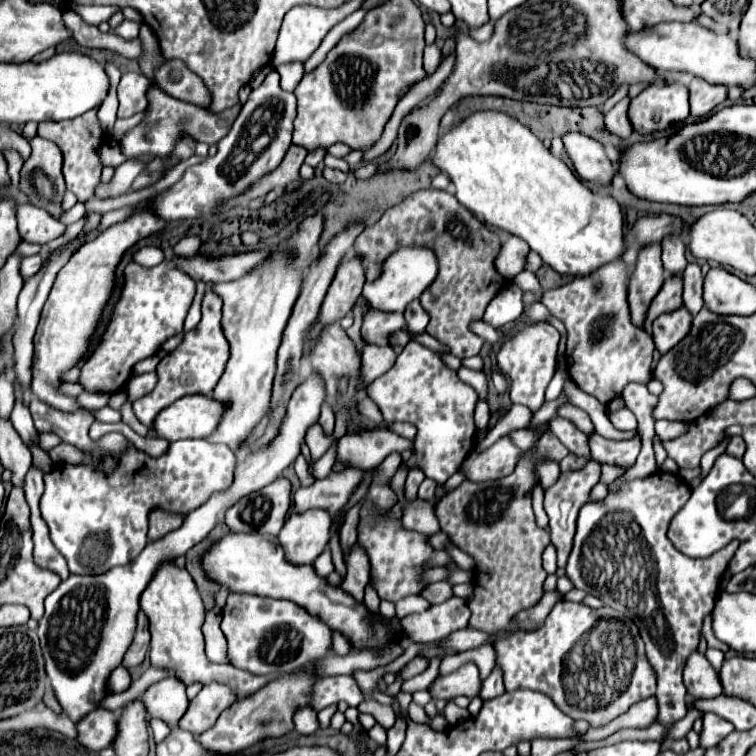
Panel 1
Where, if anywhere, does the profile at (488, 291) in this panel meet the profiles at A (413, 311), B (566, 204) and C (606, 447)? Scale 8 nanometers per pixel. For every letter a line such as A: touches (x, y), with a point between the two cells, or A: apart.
A: touches (426, 312)
B: touches (473, 212)
C: apart

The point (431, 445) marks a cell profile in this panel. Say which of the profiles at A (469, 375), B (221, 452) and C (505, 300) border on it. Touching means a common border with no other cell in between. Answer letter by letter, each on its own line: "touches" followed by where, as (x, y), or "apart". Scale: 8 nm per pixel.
A: touches (468, 384)
B: apart
C: apart

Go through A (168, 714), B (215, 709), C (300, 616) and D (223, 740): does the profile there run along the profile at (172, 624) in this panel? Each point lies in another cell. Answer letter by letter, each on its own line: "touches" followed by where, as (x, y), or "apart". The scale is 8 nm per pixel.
A: touches (181, 679)
B: touches (226, 684)
C: touches (253, 672)
D: touches (265, 686)

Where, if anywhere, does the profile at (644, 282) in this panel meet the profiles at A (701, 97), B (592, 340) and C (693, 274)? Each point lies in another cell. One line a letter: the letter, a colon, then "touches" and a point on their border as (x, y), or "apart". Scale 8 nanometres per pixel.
A: apart
B: touches (627, 301)
C: apart

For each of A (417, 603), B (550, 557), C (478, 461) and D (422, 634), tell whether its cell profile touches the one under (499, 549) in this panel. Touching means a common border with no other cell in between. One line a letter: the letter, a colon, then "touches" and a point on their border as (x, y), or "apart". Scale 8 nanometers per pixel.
A: apart
B: touches (541, 560)
C: touches (495, 478)
D: touches (469, 613)

